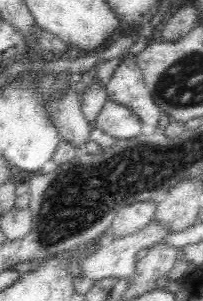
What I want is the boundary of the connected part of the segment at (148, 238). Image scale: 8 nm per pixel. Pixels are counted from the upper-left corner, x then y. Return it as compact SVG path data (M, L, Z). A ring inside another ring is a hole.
M156 220L144 225L141 229L135 231L135 233L129 233L120 238L115 238L106 244L103 244L96 252L93 252L90 256L87 256L80 262L82 269L82 275L97 281L103 278L121 278L129 281L135 273L136 257L139 251L145 248L151 248L153 245L157 245L164 241L164 239L173 231L168 229L166 225L158 223Z

